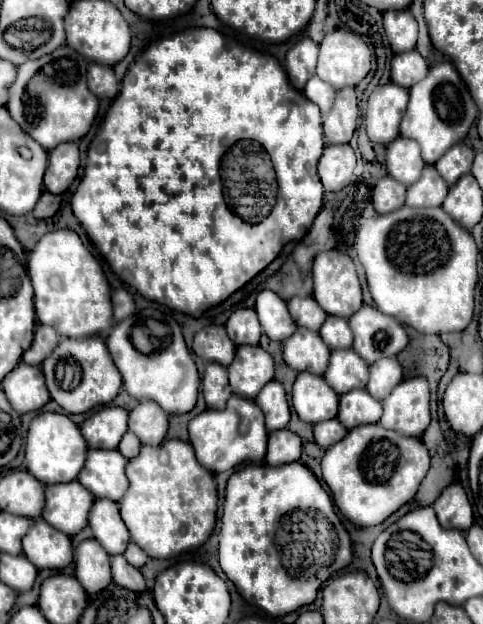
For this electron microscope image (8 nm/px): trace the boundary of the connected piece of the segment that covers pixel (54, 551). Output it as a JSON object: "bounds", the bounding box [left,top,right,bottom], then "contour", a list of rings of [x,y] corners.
{"bounds":[23,520,73,570],"contour":[[[37,520],[23,538],[23,554],[39,568],[59,570],[71,564],[73,548],[71,538],[55,528],[51,528],[45,520]]]}

